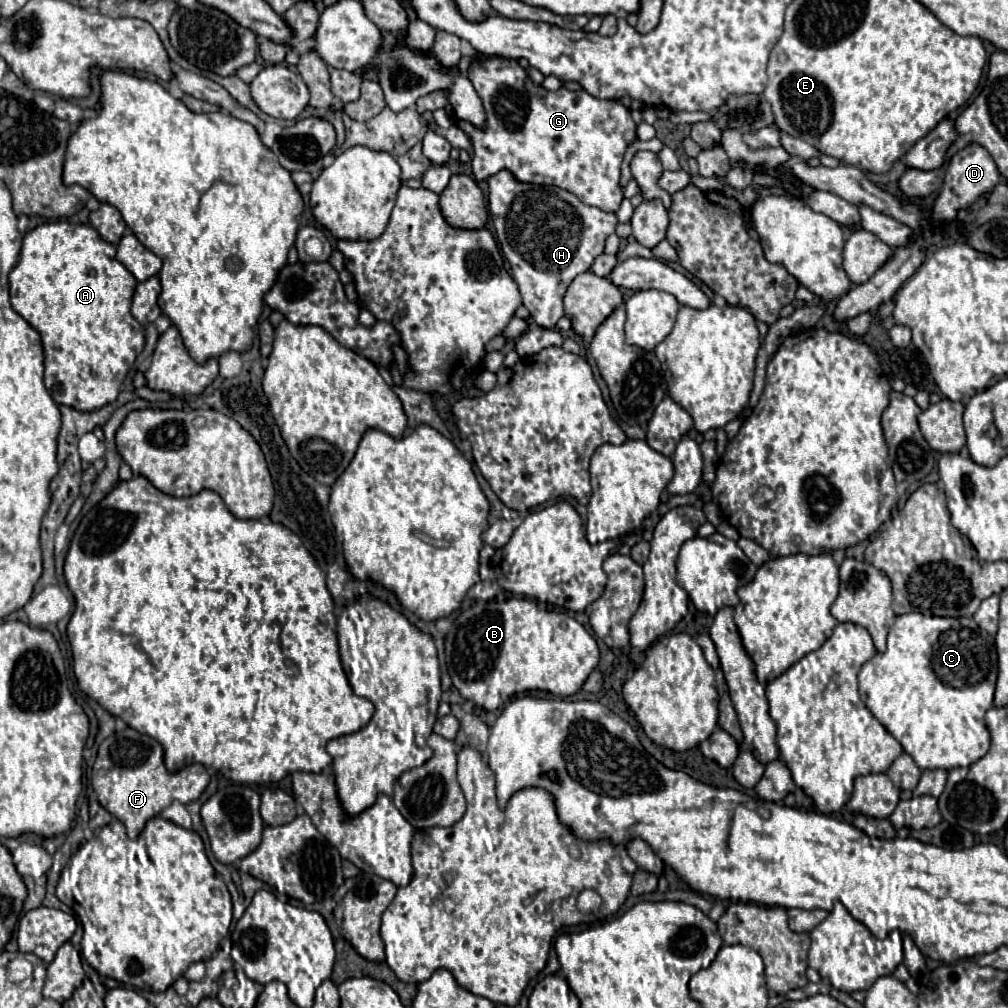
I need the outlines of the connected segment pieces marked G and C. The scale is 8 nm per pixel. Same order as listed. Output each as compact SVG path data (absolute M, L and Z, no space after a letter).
M477 54L471 64L469 64L469 70L467 70L467 78L473 82L481 102L483 102L483 108L485 108L485 126L479 128L467 120L457 120L457 126L471 138L473 142L473 176L475 180L489 180L491 176L495 176L497 172L501 170L509 170L515 180L519 182L531 182L531 184L549 184L549 186L557 186L557 188L563 188L563 190L569 190L571 194L575 194L583 204L589 204L589 206L595 206L603 212L617 212L619 210L619 204L623 200L623 186L619 184L621 180L621 162L623 162L623 156L627 152L627 148L637 140L637 134L635 134L635 122L631 118L631 112L629 108L625 108L623 104L619 102L613 102L611 106L611 100L599 100L599 98L593 98L589 96L585 90L557 90L557 92L549 92L545 90L543 86L537 86L531 82L527 70L523 70L519 66L517 60L509 60L509 58L503 58L503 56L483 56L483 54Z
M919 612L897 616L889 628L887 650L861 666L859 694L875 718L895 736L903 750L923 770L951 770L977 762L989 750L985 712L993 708L997 682L997 652L993 636L967 618L923 616Z

